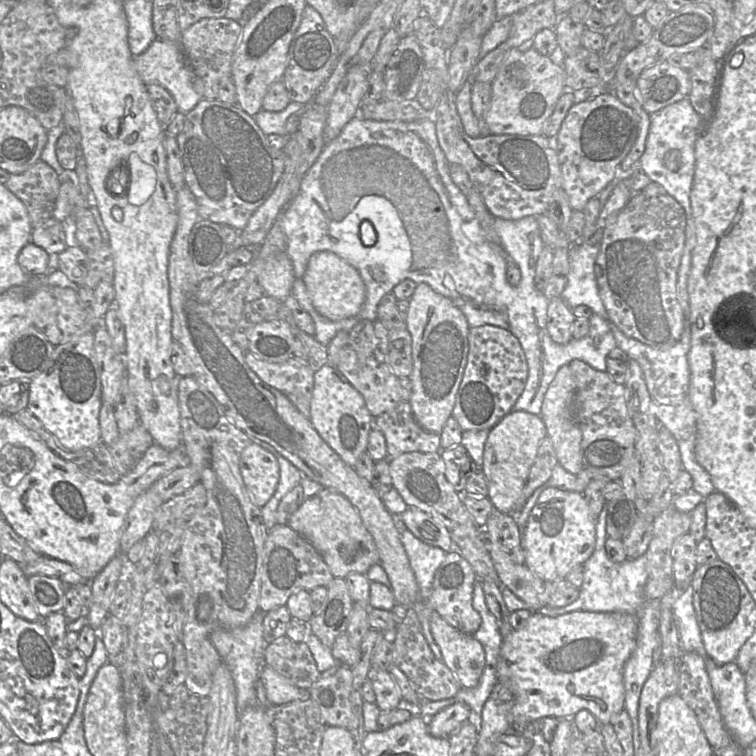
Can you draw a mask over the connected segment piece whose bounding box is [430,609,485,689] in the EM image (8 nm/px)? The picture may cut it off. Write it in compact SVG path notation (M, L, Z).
M431 609L430 627L445 665L460 682L462 688L476 687L485 664L485 651L481 643L474 635L463 633L448 624Z

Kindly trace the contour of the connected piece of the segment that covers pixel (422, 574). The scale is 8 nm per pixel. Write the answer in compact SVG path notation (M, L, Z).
M408 529L400 533L400 538L414 572L422 603L427 603L435 572L443 563L447 552L419 540Z

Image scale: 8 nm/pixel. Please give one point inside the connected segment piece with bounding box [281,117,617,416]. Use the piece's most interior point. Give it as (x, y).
(393, 174)

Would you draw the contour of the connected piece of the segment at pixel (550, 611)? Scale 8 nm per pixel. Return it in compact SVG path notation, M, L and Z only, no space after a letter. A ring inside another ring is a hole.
M606 509L606 511L602 511L599 515L594 516L594 521L595 521L595 526L596 526L596 545L595 545L595 550L594 550L593 554L591 555L591 557L582 565L583 566L583 583L582 583L582 585L580 587L579 596L578 596L577 600L574 601L573 603L569 604L568 606L565 606L565 607L554 608L554 607L546 606L546 607L542 608L539 611L533 611L533 612L538 612L541 615L545 615L545 616L549 616L549 617L555 617L555 616L563 615L563 614L570 613L570 612L573 612L573 611L624 612L624 613L633 614L633 615L635 615L637 617L637 620L638 620L637 647L636 647L635 651L633 652L632 656L630 657L630 659L628 660L628 662L626 664L626 667L624 669L624 687L625 687L625 710L629 714L629 717L630 717L630 719L632 721L633 740L636 743L636 748L640 748L640 734L639 734L639 728L638 728L638 710L639 710L640 695L641 695L641 691L642 691L642 688L643 688L646 680L648 679L651 671L653 670L654 665L660 660L660 655L661 655L660 602L659 602L659 599L648 599L645 596L645 585L646 585L646 583L648 581L648 572L647 572L647 569L646 569L646 558L645 558L645 556L641 556L640 558L637 558L635 560L627 559L626 561L623 561L623 562L613 562L607 556L606 549L605 549L605 542L606 542L606 540L608 538L607 533L606 533L606 514L607 514L607 509Z

